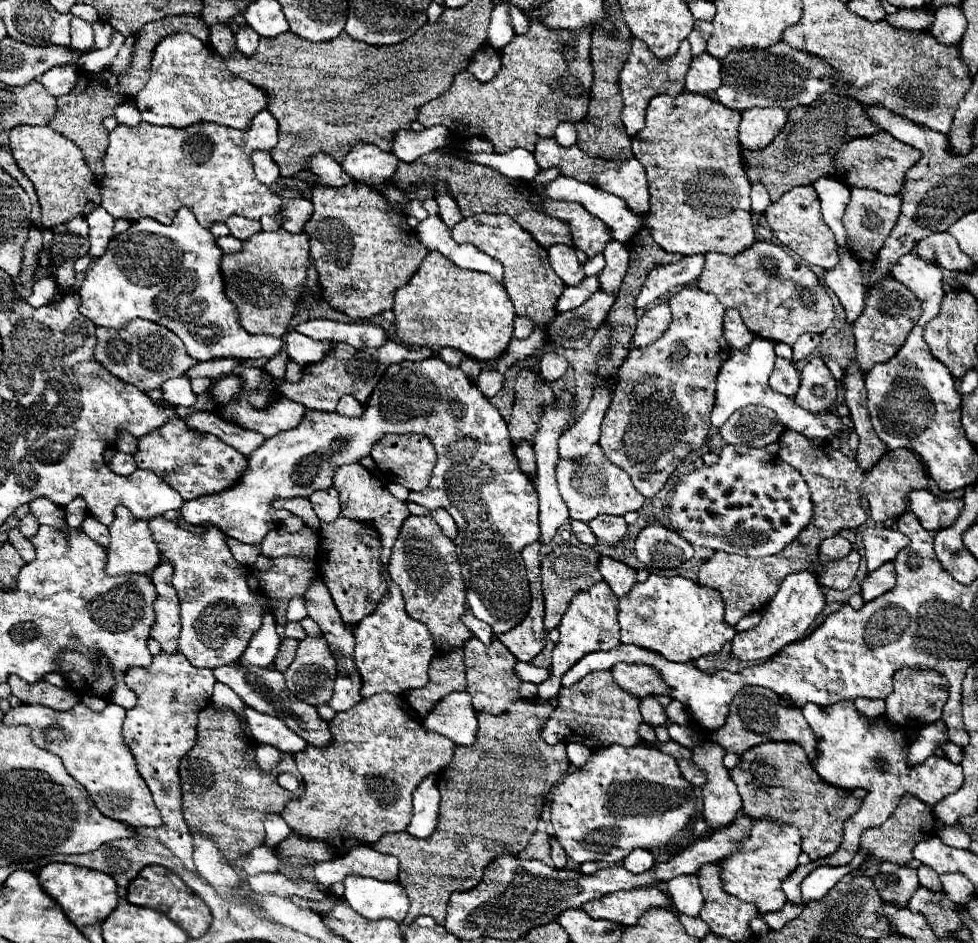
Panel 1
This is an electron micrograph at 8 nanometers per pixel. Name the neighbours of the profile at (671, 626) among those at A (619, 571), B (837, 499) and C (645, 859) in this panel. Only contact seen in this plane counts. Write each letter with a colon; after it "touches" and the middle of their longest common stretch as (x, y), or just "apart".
A: touches (628, 592)
B: touches (721, 598)
C: apart

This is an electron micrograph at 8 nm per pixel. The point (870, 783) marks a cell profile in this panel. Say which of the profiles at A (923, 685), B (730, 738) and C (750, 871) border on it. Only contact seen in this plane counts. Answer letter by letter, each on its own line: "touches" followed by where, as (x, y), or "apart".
A: touches (892, 722)
B: touches (812, 731)
C: touches (784, 880)

